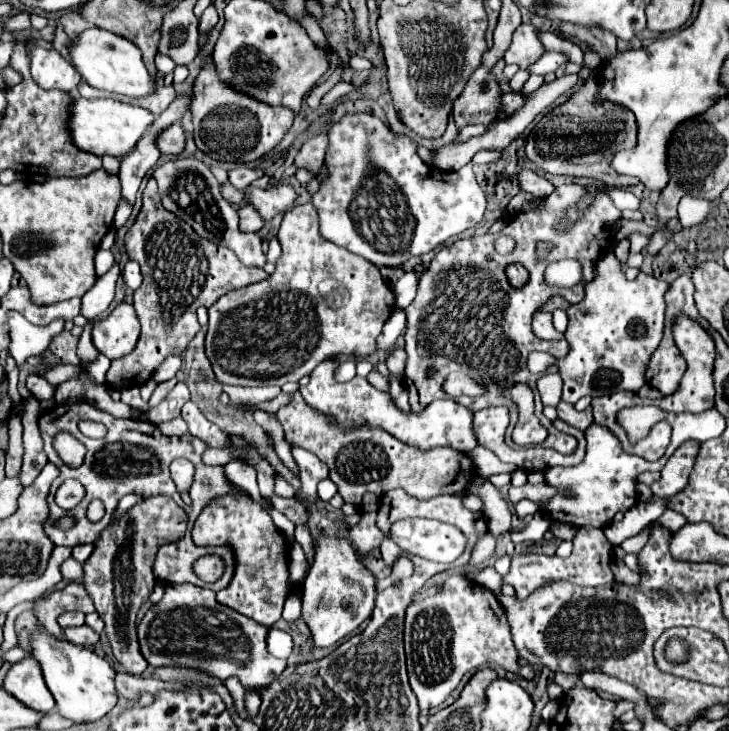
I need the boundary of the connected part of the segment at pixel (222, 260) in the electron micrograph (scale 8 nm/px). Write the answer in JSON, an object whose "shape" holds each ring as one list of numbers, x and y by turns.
{"shape":[[149,178,143,192,143,208,125,234,125,252,129,260,139,262,143,274,143,282,133,294,133,306,141,320,141,338,131,354,111,362,105,378,109,388,145,384,165,356,185,350,195,338,201,328,197,322,199,306,211,306,225,290,241,288,267,276,259,268,245,270,233,252,201,238,187,222,165,210,153,178]]}

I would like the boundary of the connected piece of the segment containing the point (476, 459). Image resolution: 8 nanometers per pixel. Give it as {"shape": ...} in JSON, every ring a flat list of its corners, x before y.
{"shape":[[477,446,475,450,471,450,467,454,469,458,473,458,473,464,477,468,477,474,483,474,485,478,489,478,491,474,499,474,499,472,513,472,515,466,513,464,503,464,491,450]]}

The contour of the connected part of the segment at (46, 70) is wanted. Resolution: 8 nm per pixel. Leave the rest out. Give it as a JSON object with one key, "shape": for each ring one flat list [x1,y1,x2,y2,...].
{"shape":[[23,40,23,46,29,50,31,76,37,80,39,86,59,88,67,92,77,88,81,76,73,68,73,64,67,62,59,52,49,52,37,46,33,40]]}

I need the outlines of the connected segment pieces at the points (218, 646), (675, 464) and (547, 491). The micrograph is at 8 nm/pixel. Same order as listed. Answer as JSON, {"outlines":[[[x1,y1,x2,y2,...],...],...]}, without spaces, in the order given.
{"outlines":[[[177,584,167,586,165,596,153,608,147,610,143,620,139,622,139,646,145,660,153,666,191,666,203,670,207,674,217,676,219,680,227,680,229,676,239,676,239,680,249,688,263,688,273,682,287,666,285,660,279,660,267,652,267,632,269,626,253,622,227,606,221,606,215,600,213,590,199,588,195,584]],[[687,440,679,450,669,458,667,466,661,470,661,478,651,486,653,496,669,498,677,494,681,488,685,488,685,482,689,480,693,458,699,451,700,443,695,440]],[[529,472,529,480,527,480,525,486,509,488,509,502,513,502,513,504,517,504,523,498,529,498,529,500,533,500,541,506,551,496,555,496,555,488,545,484,543,472]]]}

